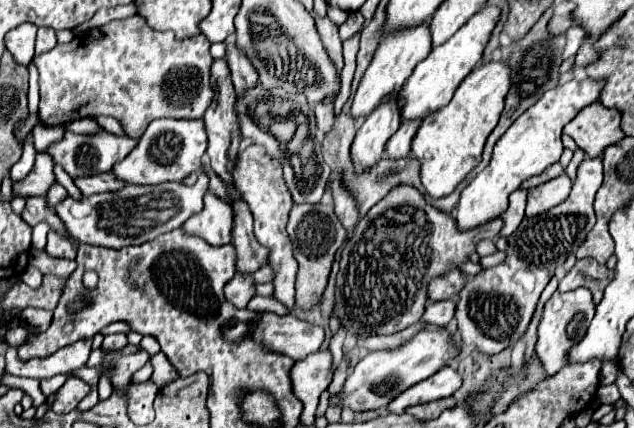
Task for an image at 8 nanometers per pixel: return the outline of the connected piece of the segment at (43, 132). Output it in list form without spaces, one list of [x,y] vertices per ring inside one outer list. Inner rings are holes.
[[[39,123],[33,129],[33,145],[37,151],[41,151],[47,143],[51,145],[53,141],[59,141],[59,137],[63,137],[63,133],[65,133],[63,127],[47,127],[47,125]]]

